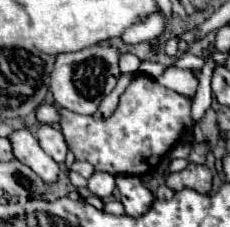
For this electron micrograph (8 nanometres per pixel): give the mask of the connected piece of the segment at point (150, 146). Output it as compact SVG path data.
M135 76L131 80L131 84L127 86L127 90L119 96L117 110L109 118L81 116L81 114L69 112L61 106L57 106L57 112L59 112L61 132L69 144L69 150L75 154L77 160L87 160L95 166L95 170L107 172L111 176L119 176L119 174L141 176L141 174L155 172L161 158L181 140L185 128L191 124L191 98L169 90L169 88L149 80L147 76Z

